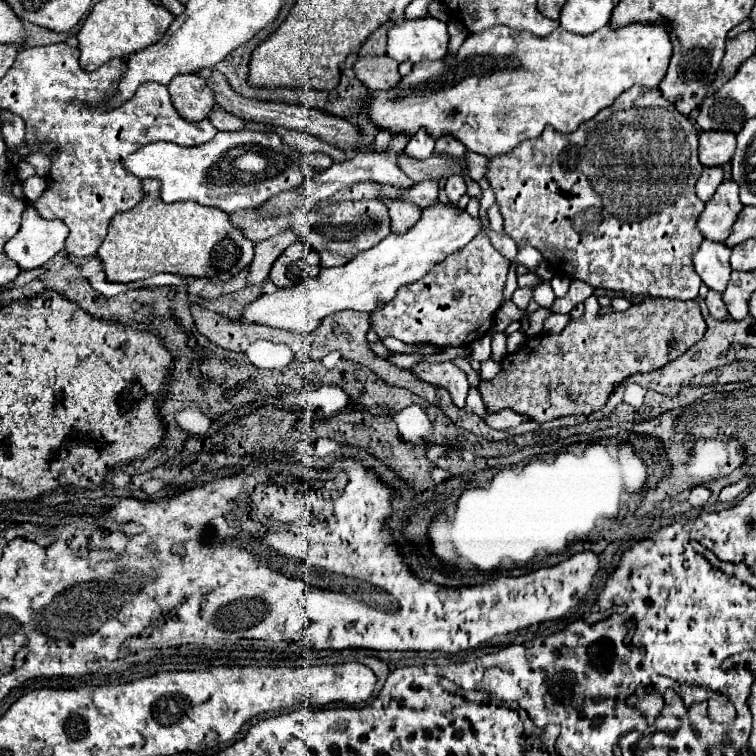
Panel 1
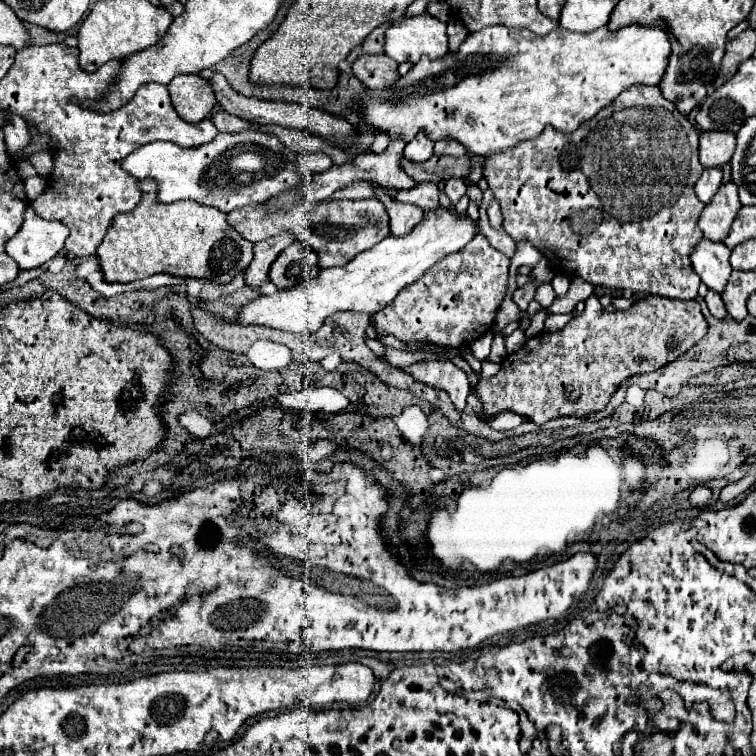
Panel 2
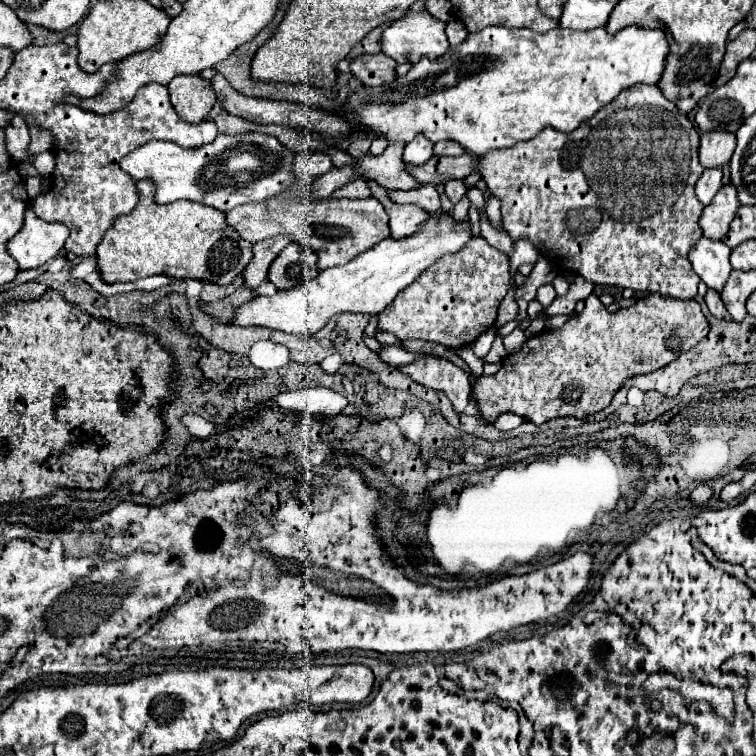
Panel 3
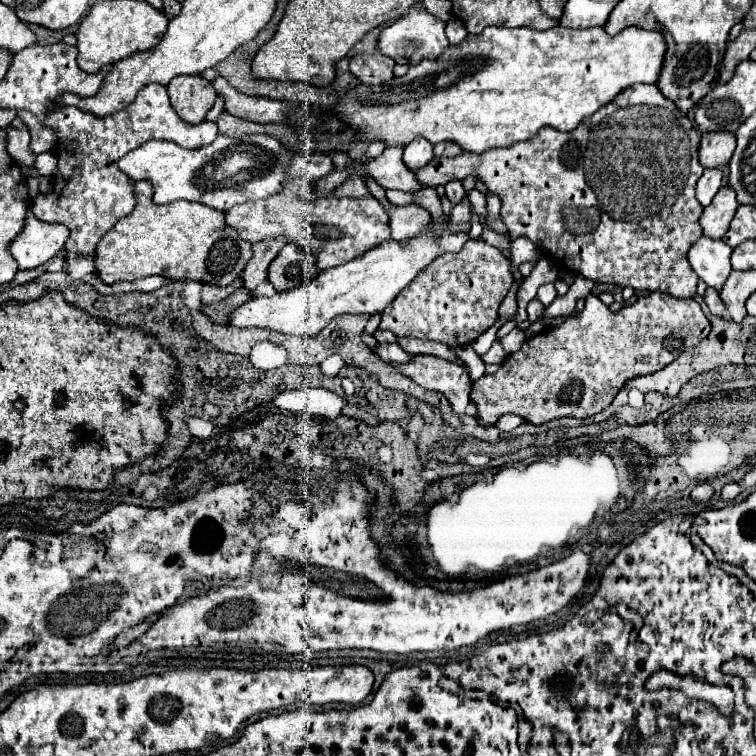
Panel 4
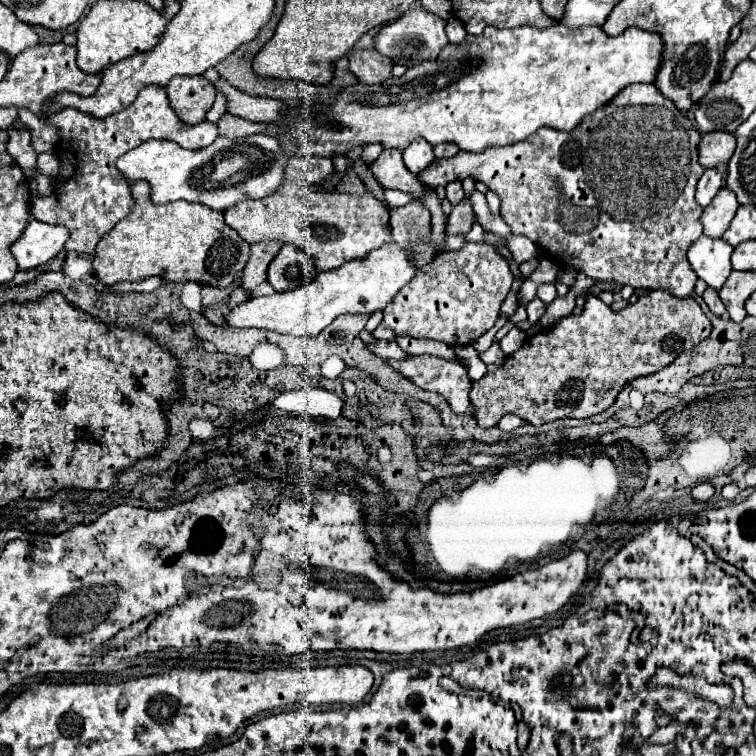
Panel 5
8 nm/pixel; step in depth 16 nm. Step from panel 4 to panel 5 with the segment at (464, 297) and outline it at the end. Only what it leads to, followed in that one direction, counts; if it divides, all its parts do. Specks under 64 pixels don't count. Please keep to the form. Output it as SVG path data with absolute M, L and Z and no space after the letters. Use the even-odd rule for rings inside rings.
M464 244L458 252L446 252L422 266L384 308L382 324L392 328L394 334L440 340L448 346L472 344L494 328L510 288L508 262L490 244Z

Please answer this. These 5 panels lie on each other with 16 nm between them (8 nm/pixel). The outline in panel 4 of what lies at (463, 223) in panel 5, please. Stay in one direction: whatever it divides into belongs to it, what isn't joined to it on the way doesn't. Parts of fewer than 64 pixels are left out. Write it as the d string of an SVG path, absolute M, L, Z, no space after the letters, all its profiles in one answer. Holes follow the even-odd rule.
M465 196L458 204L453 207L449 215L452 232L468 232L472 224L472 206Z

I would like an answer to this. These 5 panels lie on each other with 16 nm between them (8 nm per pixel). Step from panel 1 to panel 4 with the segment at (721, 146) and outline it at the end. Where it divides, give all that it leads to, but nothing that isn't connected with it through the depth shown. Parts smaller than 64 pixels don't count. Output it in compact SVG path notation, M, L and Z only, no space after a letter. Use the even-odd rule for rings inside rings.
M706 132L700 140L700 164L704 168L722 168L732 158L736 136L732 132Z

